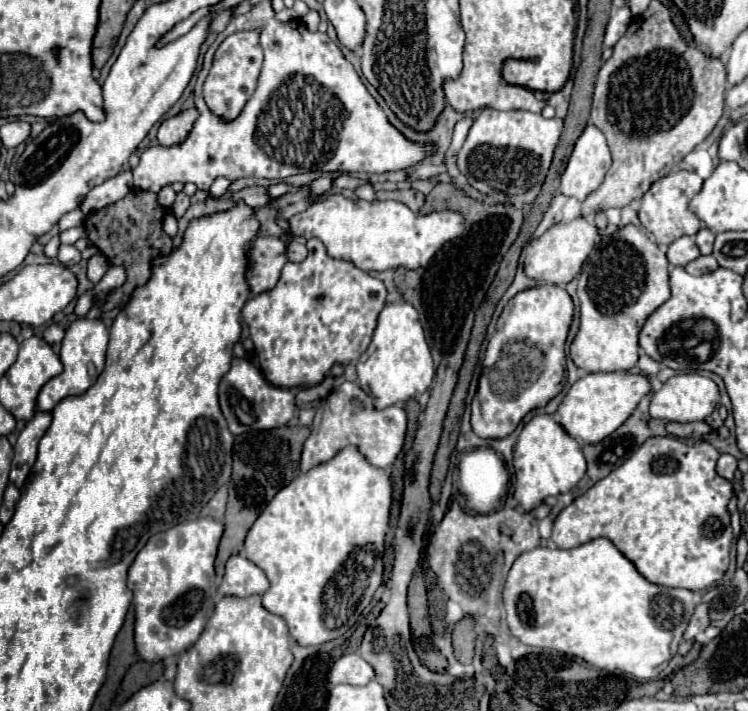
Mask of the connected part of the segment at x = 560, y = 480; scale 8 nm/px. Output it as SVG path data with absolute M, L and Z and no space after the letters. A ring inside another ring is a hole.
M535 415L521 431L513 449L515 499L525 511L543 503L545 497L571 491L585 475L585 457L579 443L557 423L553 415Z

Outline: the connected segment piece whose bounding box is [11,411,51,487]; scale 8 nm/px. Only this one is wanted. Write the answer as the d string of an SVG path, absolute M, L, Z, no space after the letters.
M37 411L35 417L21 431L21 435L14 445L14 456L11 461L11 481L17 487L21 487L25 477L29 475L29 471L35 463L39 439L45 435L49 425L51 425L51 413Z

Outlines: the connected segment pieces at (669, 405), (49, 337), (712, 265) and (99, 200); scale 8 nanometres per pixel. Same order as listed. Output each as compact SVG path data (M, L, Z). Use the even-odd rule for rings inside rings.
M697 373L675 375L675 377L667 379L659 391L653 393L649 415L655 419L679 421L679 423L703 421L707 415L713 413L713 409L717 407L717 401L719 401L719 389L717 389L713 379L697 375Z
M51 323L51 325L45 329L43 339L45 339L49 345L59 345L59 343L63 341L63 335L65 335L65 331L63 331L57 323Z
M707 255L707 257L697 257L695 261L691 261L691 263L687 263L685 265L685 269L691 273L691 275L703 275L703 273L709 273L709 271L715 271L719 265L717 265L717 261L715 261L715 257L713 255Z
M123 171L115 179L109 179L107 183L93 187L87 193L87 199L83 201L81 211L85 215L89 215L89 213L93 213L97 209L113 205L115 201L123 199L131 189L133 189L133 175L131 175L131 171Z

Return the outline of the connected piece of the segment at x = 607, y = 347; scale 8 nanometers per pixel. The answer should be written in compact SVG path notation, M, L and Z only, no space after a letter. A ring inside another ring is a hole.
M625 225L611 233L611 237L603 243L599 243L591 259L587 257L579 285L577 285L577 295L579 295L579 331L575 339L571 341L569 355L573 363L579 369L585 369L587 373L597 373L597 371L629 371L637 359L639 359L639 331L645 323L645 319L669 299L669 263L665 253L657 247L655 241L647 237L647 233L641 227L635 225Z

